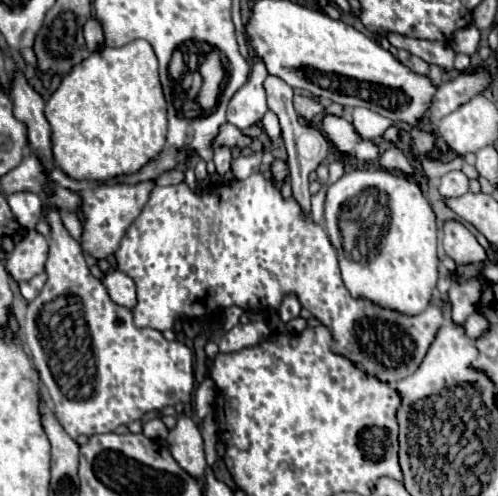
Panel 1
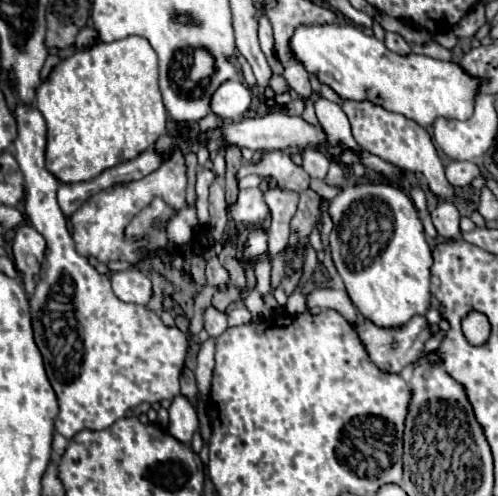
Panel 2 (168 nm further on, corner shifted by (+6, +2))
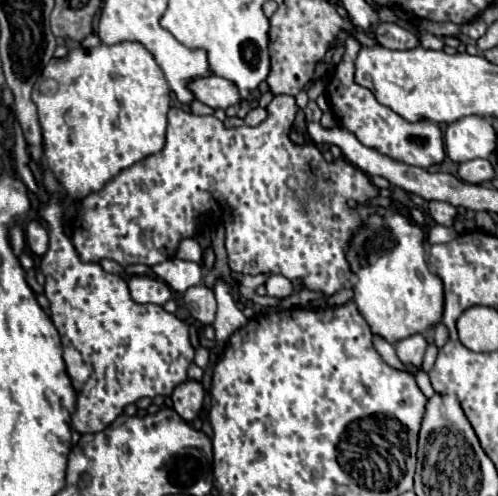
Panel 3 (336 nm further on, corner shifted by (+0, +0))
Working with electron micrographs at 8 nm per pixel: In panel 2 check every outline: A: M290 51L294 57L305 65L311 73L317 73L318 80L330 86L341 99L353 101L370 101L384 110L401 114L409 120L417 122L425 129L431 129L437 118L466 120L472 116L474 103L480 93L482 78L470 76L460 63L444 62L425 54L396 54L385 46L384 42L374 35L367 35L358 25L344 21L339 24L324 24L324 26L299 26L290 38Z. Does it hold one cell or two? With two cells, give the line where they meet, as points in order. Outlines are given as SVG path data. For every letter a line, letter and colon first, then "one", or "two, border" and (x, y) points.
A: one

